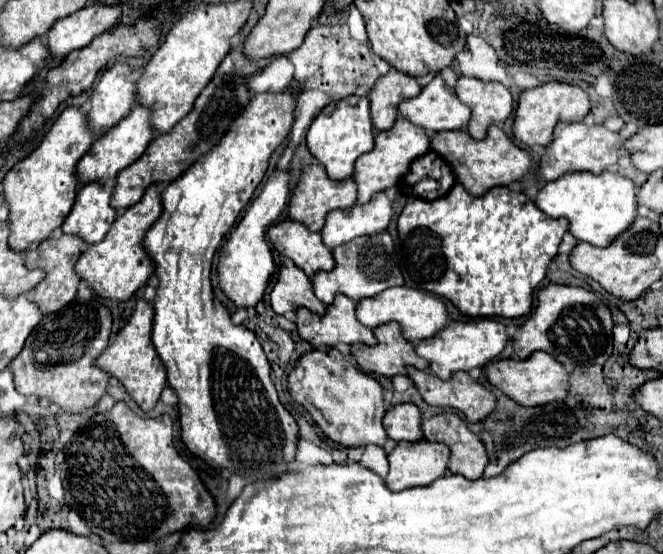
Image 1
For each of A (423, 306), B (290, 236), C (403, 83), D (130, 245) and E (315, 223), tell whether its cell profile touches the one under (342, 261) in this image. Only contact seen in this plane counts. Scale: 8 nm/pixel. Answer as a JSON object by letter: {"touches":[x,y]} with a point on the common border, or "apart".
{"A":{"touches":[379,292]},"B":{"touches":[326,270]},"C":"apart","D":"apart","E":"apart"}

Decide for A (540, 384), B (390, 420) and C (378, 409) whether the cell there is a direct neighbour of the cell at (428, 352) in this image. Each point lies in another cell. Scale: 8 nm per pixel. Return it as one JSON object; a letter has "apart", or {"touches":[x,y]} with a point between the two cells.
{"A":{"touches":[490,362]},"B":"apart","C":"apart"}

